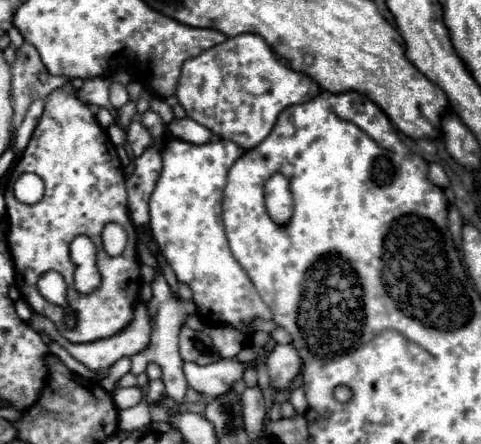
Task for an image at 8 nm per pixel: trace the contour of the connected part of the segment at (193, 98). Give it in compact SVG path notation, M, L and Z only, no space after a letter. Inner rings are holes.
M238 35L232 39L226 39L224 43L200 53L198 57L188 59L182 65L182 75L178 79L176 97L180 105L186 109L188 117L198 121L200 125L208 127L212 133L220 135L222 139L232 139L242 149L252 149L268 133L272 131L278 115L296 103L306 103L314 99L320 93L320 85L304 71L294 71L288 67L276 53L266 45L266 41L260 35Z

